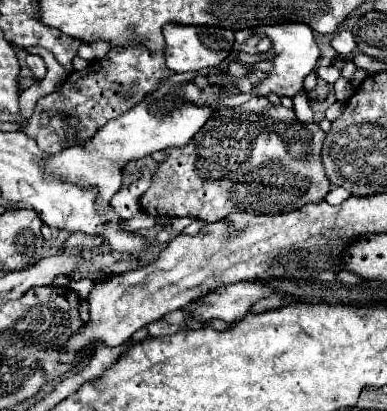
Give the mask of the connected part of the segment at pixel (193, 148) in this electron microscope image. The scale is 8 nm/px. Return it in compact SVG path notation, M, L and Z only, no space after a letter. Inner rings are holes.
M267 97L221 109L187 147L165 151L167 161L159 165L151 187L141 197L141 209L149 215L187 215L213 223L233 211L273 215L323 201L331 191L321 163L323 139L325 133L317 123L299 123L293 109L271 107Z

